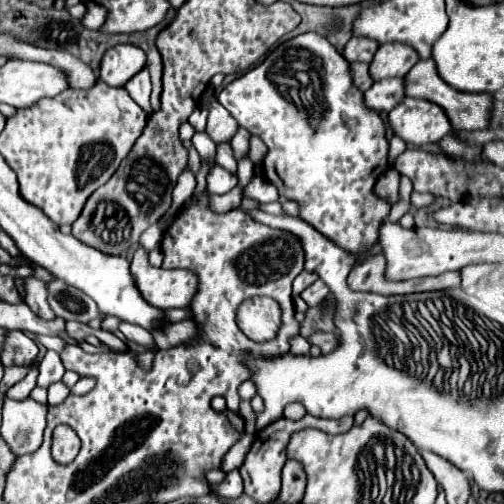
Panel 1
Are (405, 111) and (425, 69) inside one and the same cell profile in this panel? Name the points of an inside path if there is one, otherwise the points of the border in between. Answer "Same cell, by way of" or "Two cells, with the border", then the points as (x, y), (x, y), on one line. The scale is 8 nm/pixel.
Two cells, with the border (406, 96), (426, 99), (441, 106), (446, 111), (452, 125), (452, 130)

